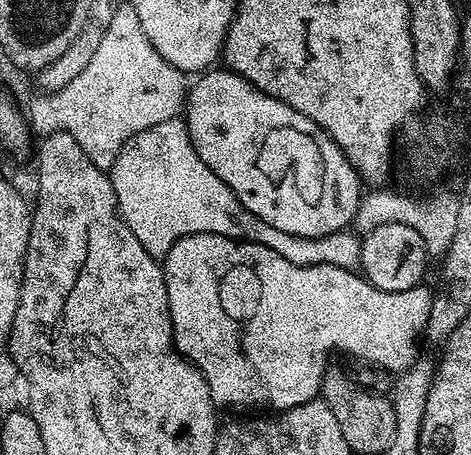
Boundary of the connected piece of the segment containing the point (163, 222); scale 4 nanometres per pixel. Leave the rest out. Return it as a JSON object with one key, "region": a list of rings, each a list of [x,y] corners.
{"region":[[[183,117],[162,120],[162,124],[154,124],[154,128],[146,128],[125,142],[116,153],[110,177],[116,209],[130,232],[138,236],[154,259],[163,259],[172,245],[188,234],[220,234],[262,244],[290,260],[290,264],[334,264],[343,270],[360,269],[360,238],[351,229],[339,230],[325,238],[290,236],[290,232],[282,232],[242,208],[238,196],[234,196],[234,192],[230,192],[230,188],[226,188],[206,164],[202,164],[202,156],[198,156],[190,140],[188,124]]]}

